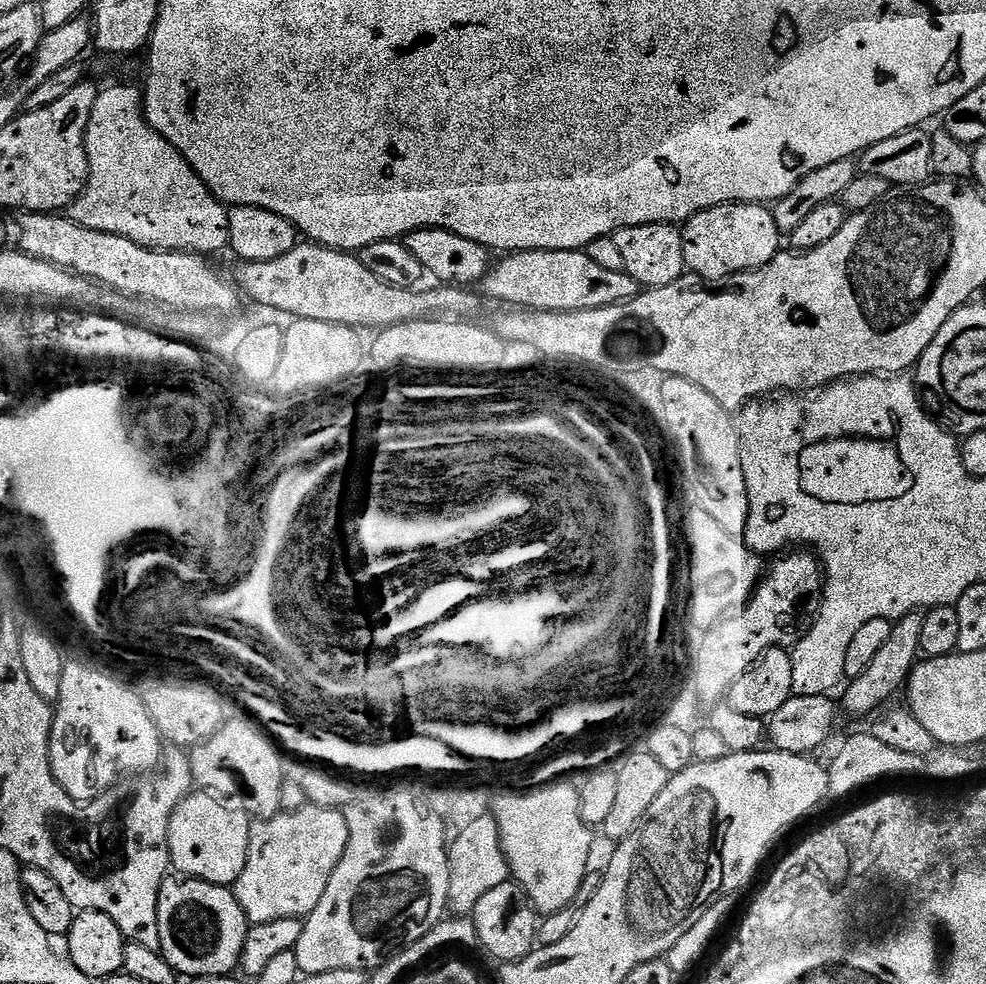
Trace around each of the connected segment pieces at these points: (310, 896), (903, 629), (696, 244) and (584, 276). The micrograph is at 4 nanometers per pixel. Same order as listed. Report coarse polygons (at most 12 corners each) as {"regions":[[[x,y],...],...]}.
{"regions":[[[343,811],[248,829],[234,891],[249,925],[307,918],[342,862]],[[923,615],[893,623],[874,662],[843,689],[852,716],[882,707],[921,655]],[[719,204],[684,221],[685,269],[753,272],[782,251],[776,213]],[[587,251],[514,252],[489,267],[489,301],[581,312],[637,295]]]}

